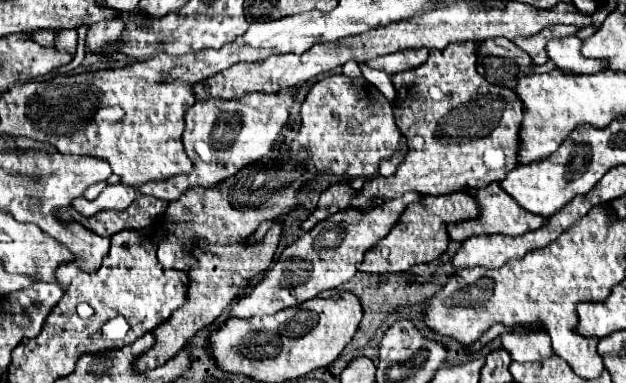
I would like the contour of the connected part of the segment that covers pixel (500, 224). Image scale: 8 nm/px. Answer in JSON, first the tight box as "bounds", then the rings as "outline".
{"bounds":[449,184,547,242],"outline":[[[489,184],[485,188],[477,188],[477,190],[467,190],[469,194],[477,196],[479,208],[481,208],[481,216],[475,220],[465,220],[465,222],[457,222],[457,224],[449,224],[449,236],[455,242],[465,242],[471,236],[481,236],[481,234],[505,234],[505,236],[523,236],[525,232],[537,230],[541,224],[545,224],[547,218],[543,216],[533,216],[531,212],[525,212],[525,208],[521,208],[499,184]]]}

